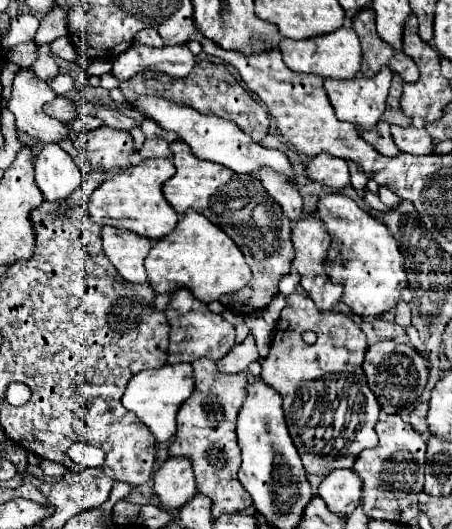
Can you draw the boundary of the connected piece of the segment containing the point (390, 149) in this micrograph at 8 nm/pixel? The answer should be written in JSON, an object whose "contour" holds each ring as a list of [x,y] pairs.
{"contour":[[[380,121],[380,125],[376,125],[376,129],[372,129],[372,133],[360,133],[364,137],[364,141],[368,141],[378,153],[386,155],[386,157],[396,157],[400,153],[400,149],[394,145],[392,133],[390,133],[390,125]]]}

